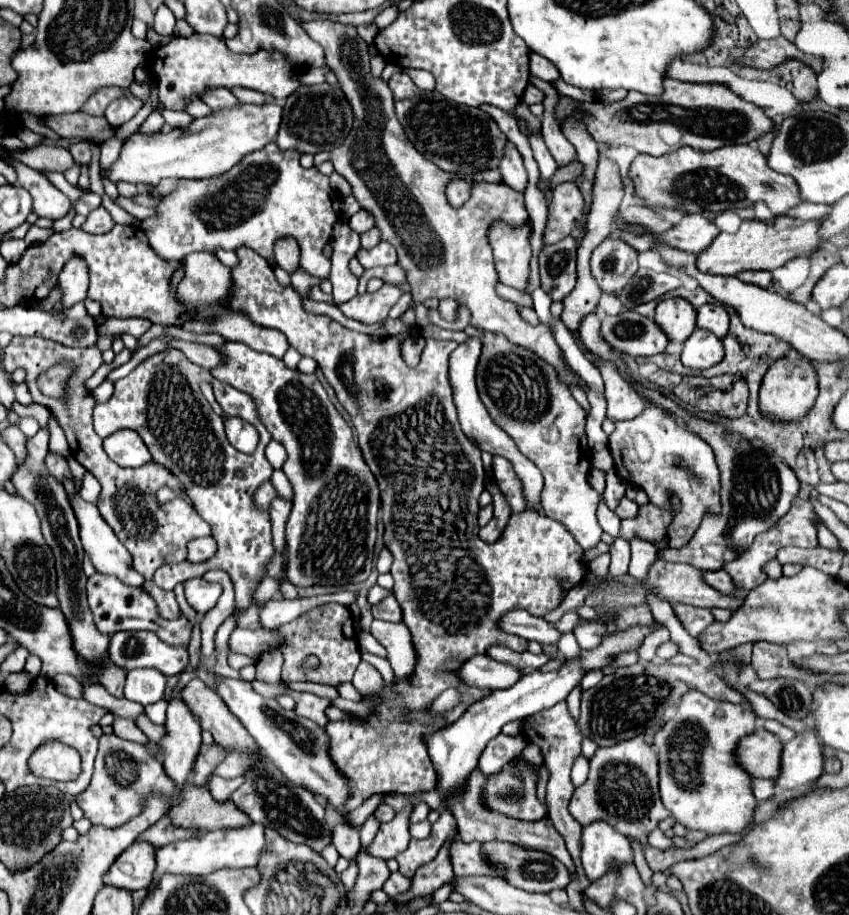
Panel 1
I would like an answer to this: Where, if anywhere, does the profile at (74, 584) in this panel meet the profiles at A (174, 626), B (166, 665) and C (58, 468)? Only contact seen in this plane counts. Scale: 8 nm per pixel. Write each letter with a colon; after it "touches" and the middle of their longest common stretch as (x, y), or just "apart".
A: touches (91, 611)
B: touches (111, 659)
C: touches (51, 475)

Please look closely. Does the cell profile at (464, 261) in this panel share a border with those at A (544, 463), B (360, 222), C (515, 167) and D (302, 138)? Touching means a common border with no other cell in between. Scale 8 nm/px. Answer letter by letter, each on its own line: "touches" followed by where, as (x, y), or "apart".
A: touches (533, 352)
B: touches (370, 213)
C: touches (507, 184)
D: touches (352, 121)

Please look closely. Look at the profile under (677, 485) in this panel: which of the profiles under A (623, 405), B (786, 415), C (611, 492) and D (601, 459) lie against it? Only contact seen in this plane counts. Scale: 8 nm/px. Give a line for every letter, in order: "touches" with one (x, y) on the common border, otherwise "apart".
A: touches (637, 415)
B: apart
C: touches (620, 476)
D: touches (611, 456)

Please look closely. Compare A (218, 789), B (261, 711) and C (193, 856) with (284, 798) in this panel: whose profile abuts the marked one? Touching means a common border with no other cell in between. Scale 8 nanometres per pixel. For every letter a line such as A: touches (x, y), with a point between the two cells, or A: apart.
A: touches (239, 787)
B: touches (288, 778)
C: touches (259, 823)

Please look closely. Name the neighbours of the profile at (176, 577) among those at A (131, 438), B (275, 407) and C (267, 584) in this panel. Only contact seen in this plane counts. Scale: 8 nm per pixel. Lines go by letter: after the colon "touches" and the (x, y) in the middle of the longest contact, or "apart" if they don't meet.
A: touches (137, 434)
B: touches (261, 421)
C: touches (256, 590)

